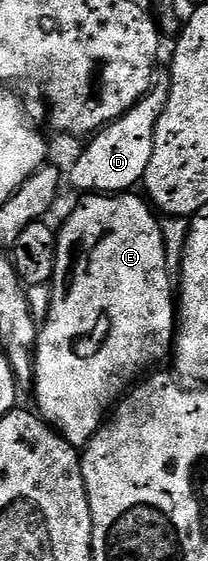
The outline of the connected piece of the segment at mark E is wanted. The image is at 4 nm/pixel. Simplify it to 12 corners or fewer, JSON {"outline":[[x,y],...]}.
{"outline":[[91,193],[57,231],[38,414],[86,448],[172,354],[152,204]]}

